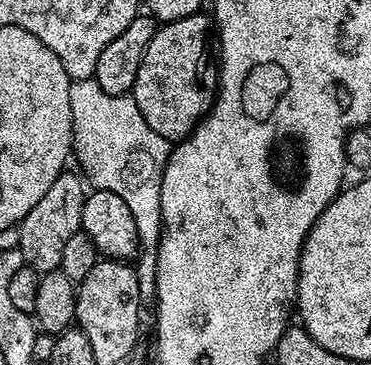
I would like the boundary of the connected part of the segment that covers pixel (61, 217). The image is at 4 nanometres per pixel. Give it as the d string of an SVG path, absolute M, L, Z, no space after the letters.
M68 169L58 177L58 181L54 181L54 185L50 185L46 197L42 197L42 201L38 201L38 205L26 213L26 217L18 224L18 230L19 248L27 266L41 273L59 268L64 246L70 242L70 237L74 237L74 233L82 230L80 222L85 194L86 183L84 187L83 181L72 169Z

